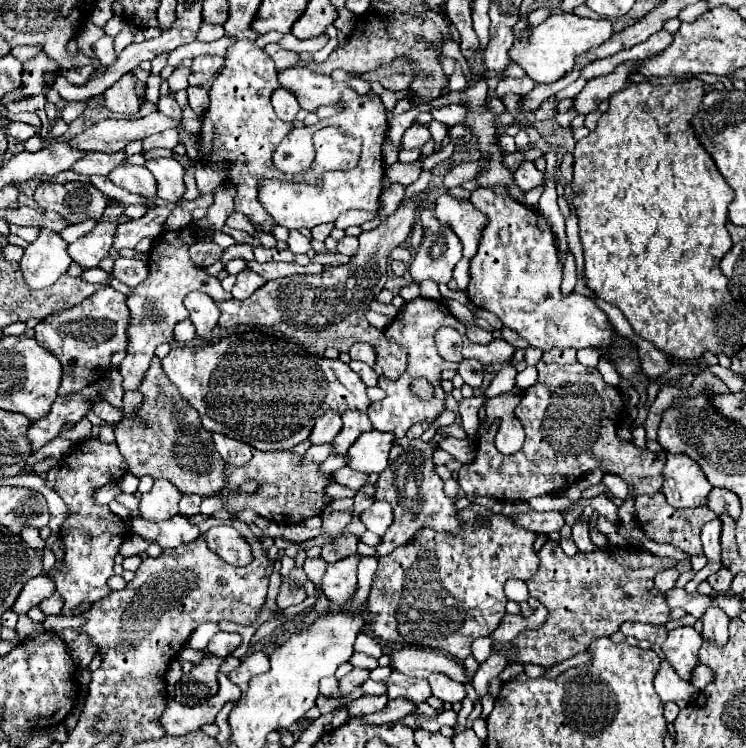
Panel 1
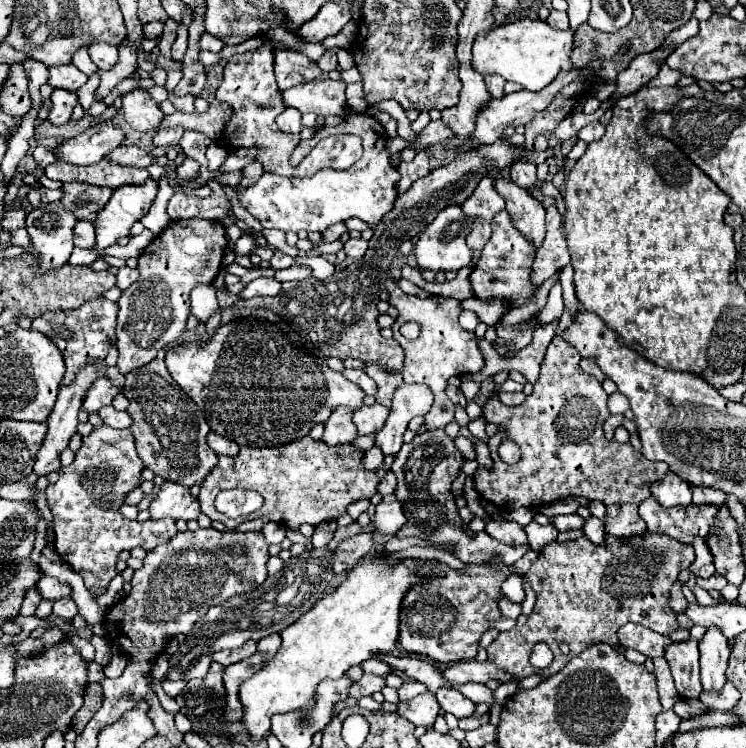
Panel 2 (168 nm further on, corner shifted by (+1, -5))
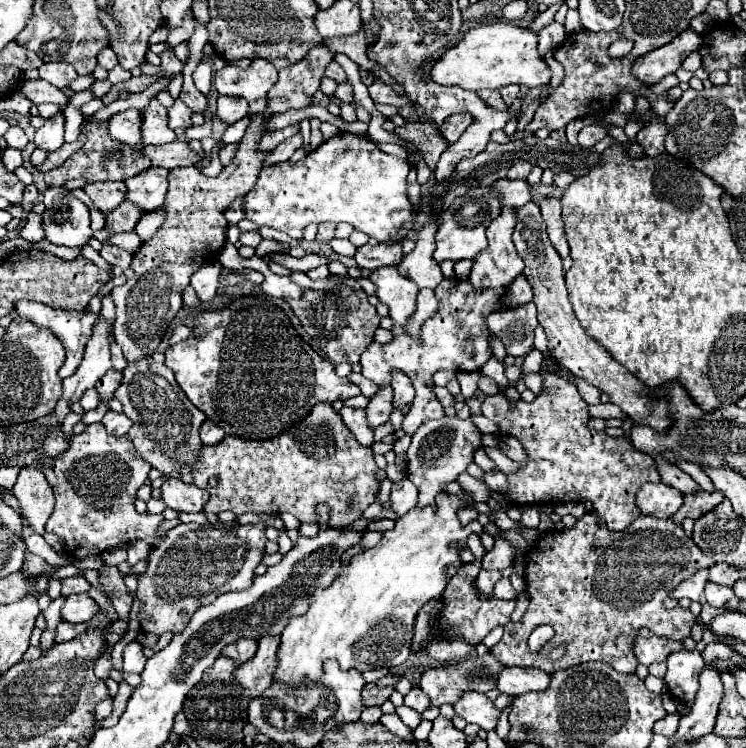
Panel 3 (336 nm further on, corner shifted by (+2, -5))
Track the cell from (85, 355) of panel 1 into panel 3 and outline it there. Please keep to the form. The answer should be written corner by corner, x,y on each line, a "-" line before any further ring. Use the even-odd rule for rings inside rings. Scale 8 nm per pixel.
18,300
14,304
14,310
20,316
30,318
36,326
50,328
54,336
64,342
66,348
66,362
60,368
60,378
68,378
76,372
80,366
86,342
92,334
94,322
98,320
98,314
88,314
88,312
66,312
66,310
56,310
40,302
32,300

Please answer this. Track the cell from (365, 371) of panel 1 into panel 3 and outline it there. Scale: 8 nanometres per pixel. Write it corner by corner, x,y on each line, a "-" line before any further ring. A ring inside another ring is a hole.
352,372
348,378
350,378
352,384
356,384
356,386
360,388
360,392
362,392
366,398
372,398
372,396
378,392
378,386
376,386
374,382
370,382
368,378
364,378
362,374
354,374
354,372

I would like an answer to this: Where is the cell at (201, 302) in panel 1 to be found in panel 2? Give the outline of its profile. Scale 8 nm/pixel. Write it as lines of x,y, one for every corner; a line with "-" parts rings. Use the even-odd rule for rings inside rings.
195,286
195,290
191,292
191,314
205,324
217,310
217,296
215,296
215,288
213,286

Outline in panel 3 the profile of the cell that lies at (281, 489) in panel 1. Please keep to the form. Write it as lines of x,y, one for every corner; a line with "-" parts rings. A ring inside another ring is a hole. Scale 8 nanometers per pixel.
320,402
312,406
306,418
302,418
296,426
288,428
276,438
270,440
246,440
238,436
224,436
218,446
202,446
198,452
198,462
192,466
194,484
202,486
210,492
210,500
206,502
206,514
218,514
222,510
232,510
236,516
254,512
254,514
294,514
302,524
318,522
316,506
320,502
332,508
330,526
350,524
352,520
362,518
362,512
374,502
378,492
378,480
374,478
376,470
372,448
362,446
346,428
340,414
328,402
-
208,478
218,478
218,486
210,488

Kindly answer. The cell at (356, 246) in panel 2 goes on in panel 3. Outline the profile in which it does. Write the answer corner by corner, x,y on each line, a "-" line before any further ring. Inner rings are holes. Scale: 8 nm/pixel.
364,244
358,248
354,260
362,270
376,270
380,266
398,266
404,258
402,244

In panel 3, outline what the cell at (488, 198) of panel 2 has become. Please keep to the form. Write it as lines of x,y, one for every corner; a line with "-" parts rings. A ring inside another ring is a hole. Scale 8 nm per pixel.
502,178
502,180
494,182
492,188
502,192
502,204
504,206
522,208
524,204
528,204
532,200
528,180
508,180
508,178

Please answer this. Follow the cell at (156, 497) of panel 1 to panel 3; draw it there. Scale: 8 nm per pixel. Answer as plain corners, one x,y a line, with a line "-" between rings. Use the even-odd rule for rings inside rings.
166,476
160,490
166,506
176,512
202,512
204,504
208,502
206,490
198,488
196,484
184,484
178,478

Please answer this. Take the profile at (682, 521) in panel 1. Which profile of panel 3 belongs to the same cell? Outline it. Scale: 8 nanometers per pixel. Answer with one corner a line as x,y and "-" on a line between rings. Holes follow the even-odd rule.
698,490
694,494
684,494
684,504
682,508
674,514
674,522
682,524
684,518
700,518
702,514
706,514
708,510
712,510
714,506
718,506
724,500
724,494
714,490
714,492
706,492
706,490

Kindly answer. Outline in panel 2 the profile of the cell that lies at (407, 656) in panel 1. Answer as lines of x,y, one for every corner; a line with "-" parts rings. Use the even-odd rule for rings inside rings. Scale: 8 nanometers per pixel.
459,662
453,666
445,666
439,670
443,680
457,686
457,684
467,684
467,682
489,682
489,680
499,680
499,682
509,682
511,676
503,674
497,666
491,666
491,662

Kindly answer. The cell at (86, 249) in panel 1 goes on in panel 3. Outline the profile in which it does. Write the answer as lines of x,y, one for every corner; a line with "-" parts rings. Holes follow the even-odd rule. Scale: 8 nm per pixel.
152,166
126,182
128,198
142,208
156,210
162,206
168,190
168,170

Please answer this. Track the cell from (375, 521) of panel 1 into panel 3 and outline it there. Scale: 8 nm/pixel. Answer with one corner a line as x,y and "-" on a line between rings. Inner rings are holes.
404,478
396,484
392,484
390,500
392,500
394,512
398,516
404,516
408,510
412,510
418,504
418,488
408,478

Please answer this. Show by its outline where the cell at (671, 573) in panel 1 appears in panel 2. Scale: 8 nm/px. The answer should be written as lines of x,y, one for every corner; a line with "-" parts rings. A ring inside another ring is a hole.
677,580
675,586
671,586
671,598
669,598
669,604
673,606
675,612
683,612
683,606
687,606
687,600
681,592
681,582

